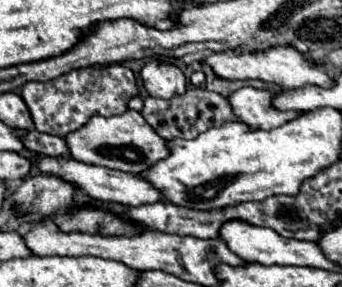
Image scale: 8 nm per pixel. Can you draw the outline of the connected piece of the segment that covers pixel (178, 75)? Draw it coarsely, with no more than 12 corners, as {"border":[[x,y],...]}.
{"border":[[151,60],[141,68],[155,98],[183,94],[185,76],[175,64]]}

